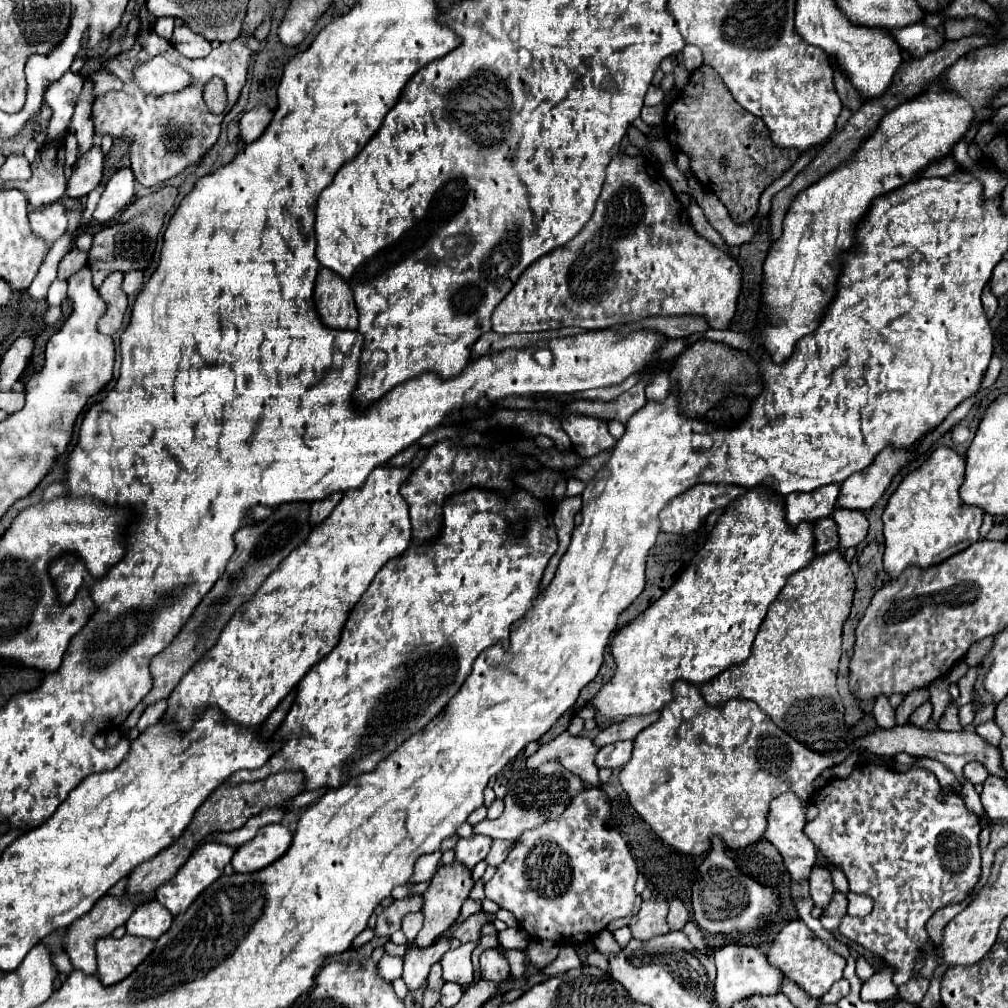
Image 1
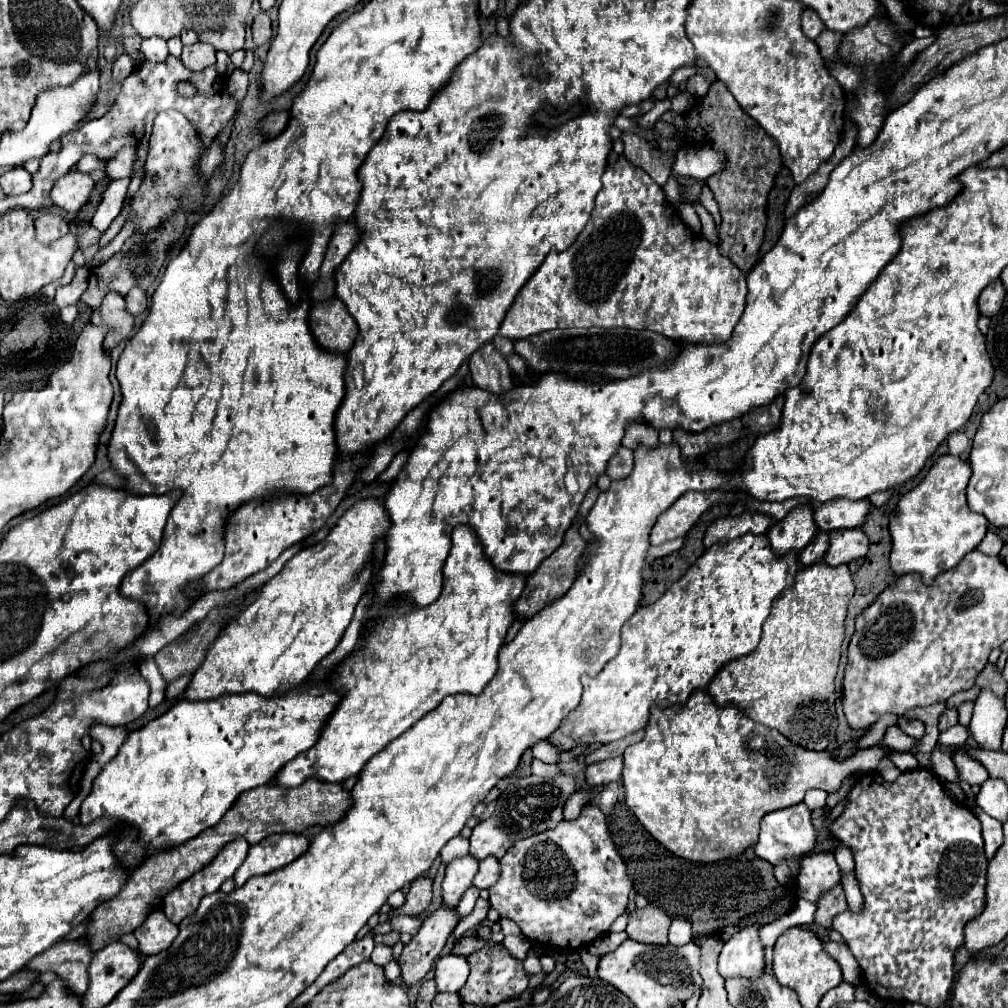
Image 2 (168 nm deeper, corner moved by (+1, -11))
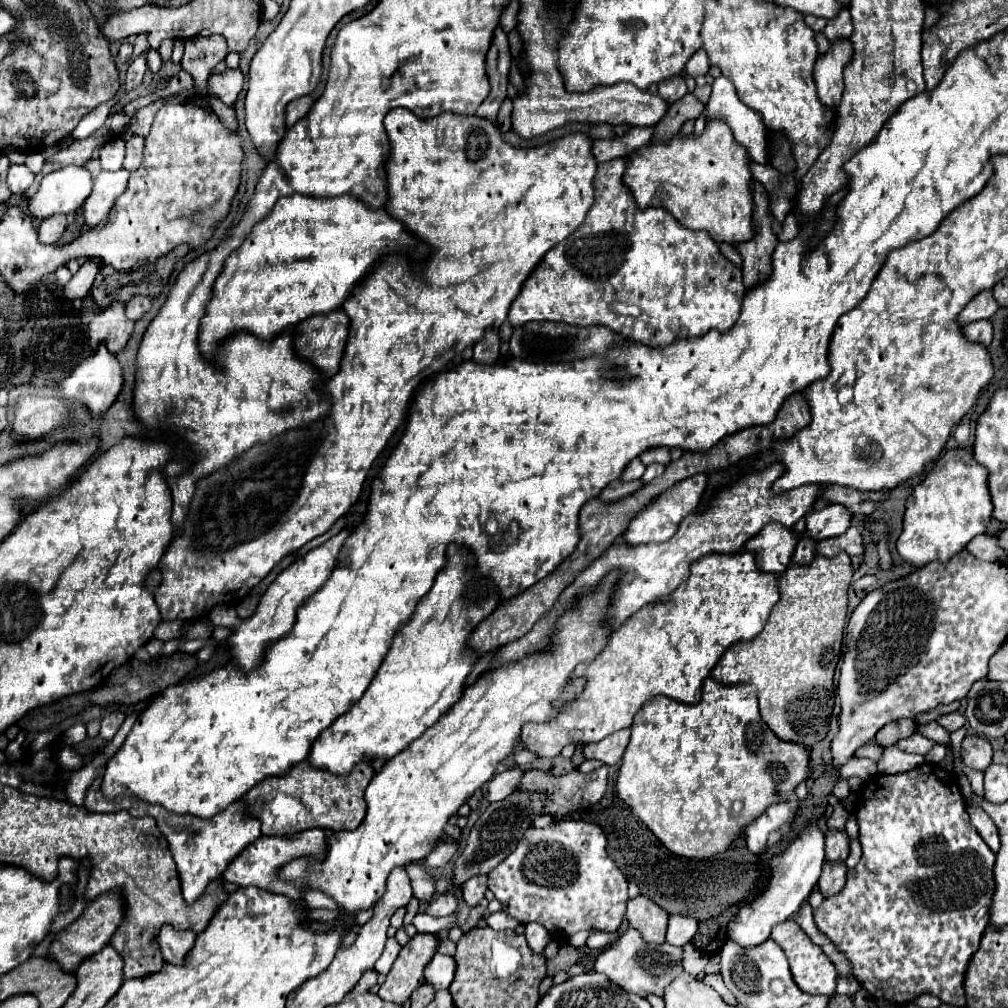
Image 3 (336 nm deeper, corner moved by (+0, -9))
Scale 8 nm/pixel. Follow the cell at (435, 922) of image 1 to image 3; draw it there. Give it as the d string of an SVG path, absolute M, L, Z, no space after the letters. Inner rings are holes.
M417 934L403 946L401 954L397 956L393 968L387 974L387 980L379 988L379 996L387 1002L405 1004L415 988L419 988L423 978L423 968L437 952L439 938L435 934Z

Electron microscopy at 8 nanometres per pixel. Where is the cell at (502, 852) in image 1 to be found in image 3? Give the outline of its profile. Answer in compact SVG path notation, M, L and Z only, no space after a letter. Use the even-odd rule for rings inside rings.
M475 876L463 884L463 900L469 908L475 908L487 890L487 876Z

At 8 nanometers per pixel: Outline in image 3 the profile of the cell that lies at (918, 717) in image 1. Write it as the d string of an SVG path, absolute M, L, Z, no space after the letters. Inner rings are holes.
M909 720L907 722L889 722L887 726L883 726L883 730L879 730L879 734L875 734L875 742L881 746L881 748L889 748L889 746L895 746L897 740L901 738L907 738L915 732L915 720Z

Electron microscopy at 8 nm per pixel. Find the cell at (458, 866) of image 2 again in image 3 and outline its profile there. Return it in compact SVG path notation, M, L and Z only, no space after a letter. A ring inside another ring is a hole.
M443 894L443 896L437 896L425 912L433 918L441 918L441 916L451 916L455 908L457 908L457 898L453 894Z

